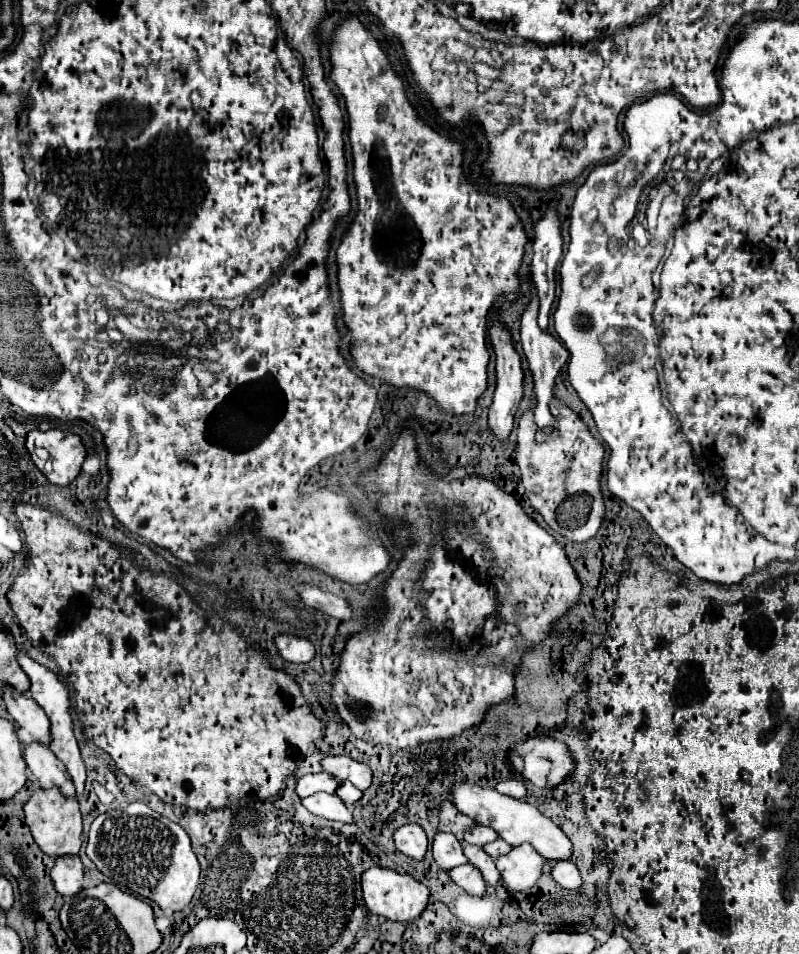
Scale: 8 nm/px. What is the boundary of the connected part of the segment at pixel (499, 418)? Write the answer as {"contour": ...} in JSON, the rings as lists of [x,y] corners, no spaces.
{"contour":[[[496,317],[494,323],[490,327],[490,341],[492,341],[492,349],[496,353],[496,375],[498,375],[498,385],[494,391],[494,401],[490,407],[490,429],[496,433],[498,439],[506,439],[512,431],[514,425],[514,413],[518,409],[518,403],[522,399],[522,367],[520,367],[520,355],[514,349],[512,343],[512,335],[510,329],[506,325],[502,325]]]}

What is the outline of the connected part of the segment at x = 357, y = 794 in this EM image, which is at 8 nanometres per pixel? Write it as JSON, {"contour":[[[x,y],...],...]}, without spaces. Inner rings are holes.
{"contour":[[[348,781],[340,783],[340,787],[336,789],[336,795],[346,803],[346,807],[352,807],[358,799],[362,799],[362,791],[356,789],[356,787],[354,787],[352,783],[348,783]]]}

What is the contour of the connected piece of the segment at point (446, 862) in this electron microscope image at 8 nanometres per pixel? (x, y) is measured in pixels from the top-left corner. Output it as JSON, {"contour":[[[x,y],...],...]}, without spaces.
{"contour":[[[436,833],[432,853],[434,853],[434,861],[444,871],[450,871],[450,869],[454,869],[458,865],[468,863],[466,855],[462,853],[462,845],[458,843],[458,839],[452,833]]]}

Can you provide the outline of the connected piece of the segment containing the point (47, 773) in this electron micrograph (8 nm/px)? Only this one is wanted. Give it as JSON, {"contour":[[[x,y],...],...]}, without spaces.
{"contour":[[[32,741],[26,745],[24,759],[28,769],[40,781],[40,787],[58,787],[66,797],[76,797],[72,779],[68,777],[66,767],[58,761],[58,757],[50,751],[50,747],[40,745],[40,741]]]}

